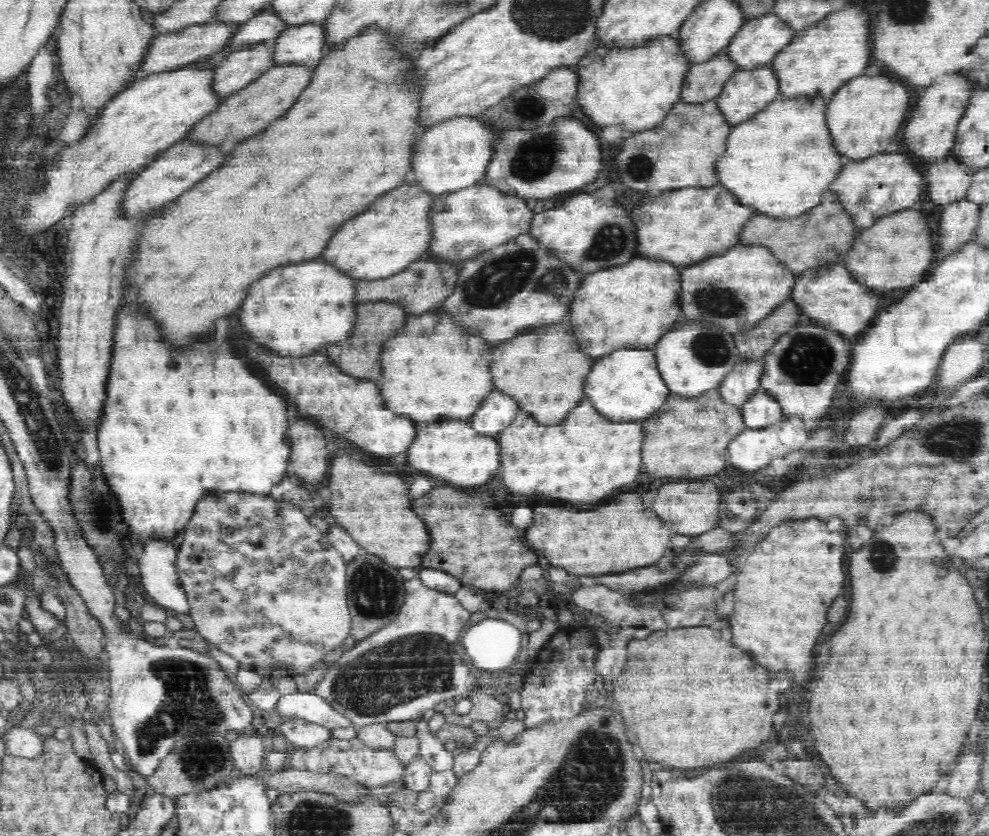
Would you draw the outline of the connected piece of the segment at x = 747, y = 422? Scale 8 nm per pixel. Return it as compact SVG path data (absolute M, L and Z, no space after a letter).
M758 389L740 410L744 426L750 428L766 427L783 419L778 401L762 389Z

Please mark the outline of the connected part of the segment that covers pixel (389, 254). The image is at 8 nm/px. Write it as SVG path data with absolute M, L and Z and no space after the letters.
M407 183L374 200L366 212L344 222L328 240L322 260L348 278L378 280L400 272L407 264L425 257L429 224L427 213L431 199L418 187Z

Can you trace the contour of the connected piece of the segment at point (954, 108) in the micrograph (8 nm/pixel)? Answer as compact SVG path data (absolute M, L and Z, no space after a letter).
M956 74L938 76L938 80L922 92L922 96L916 100L912 114L902 130L904 146L908 150L906 156L909 159L932 162L932 160L935 161L951 154L955 129L958 120L966 111L966 104L970 100L971 93L970 85L966 84L966 80L962 76L956 76Z

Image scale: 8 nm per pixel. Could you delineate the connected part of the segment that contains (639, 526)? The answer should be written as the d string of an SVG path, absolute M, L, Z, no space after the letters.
M636 492L620 494L610 504L588 512L590 514L582 514L582 512L574 512L570 508L558 508L558 506L534 508L534 524L526 530L528 546L544 554L544 558L548 558L550 566L554 568L564 568L570 574L592 574L592 576L616 574L616 572L626 572L630 568L642 568L642 566L654 564L672 546L670 540L672 528L664 524L652 510L648 510Z

